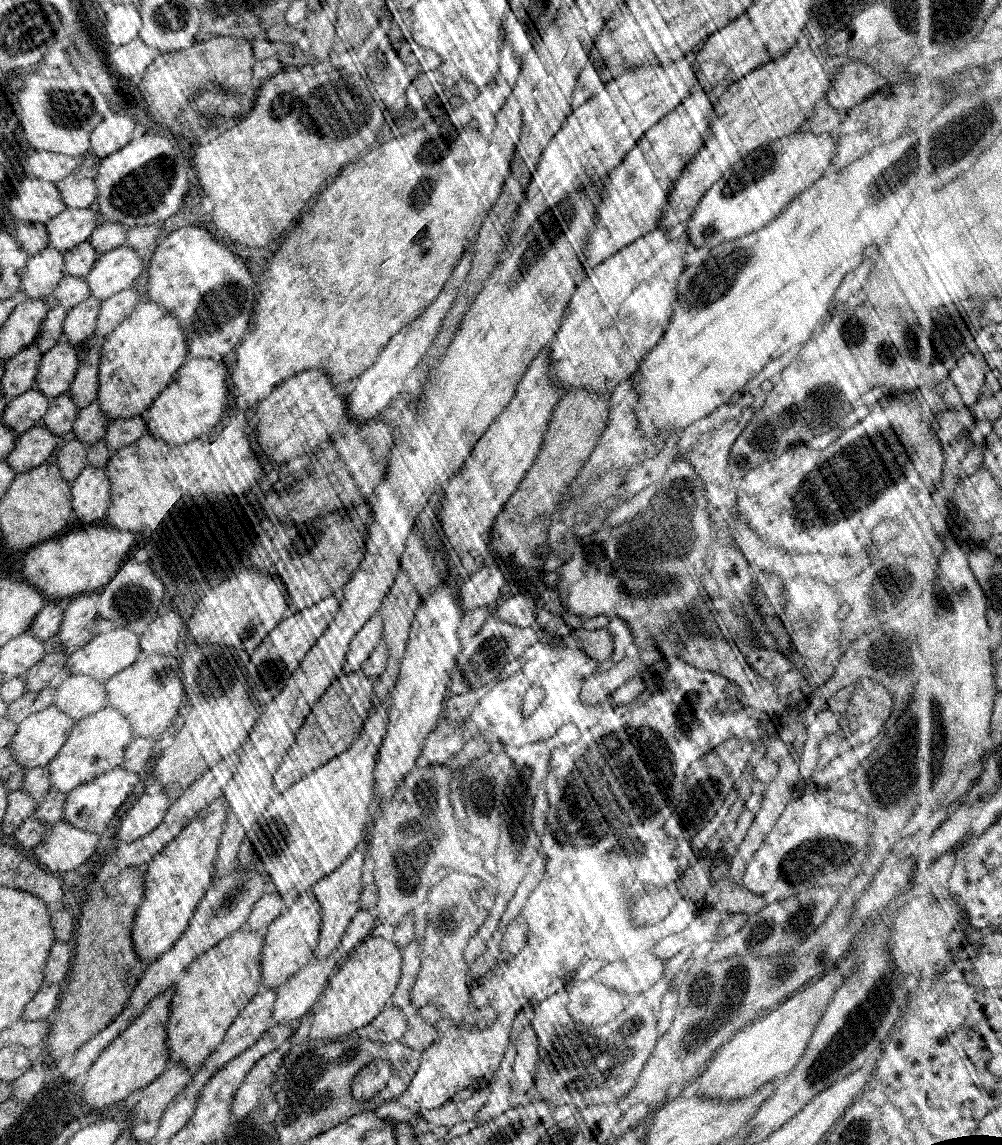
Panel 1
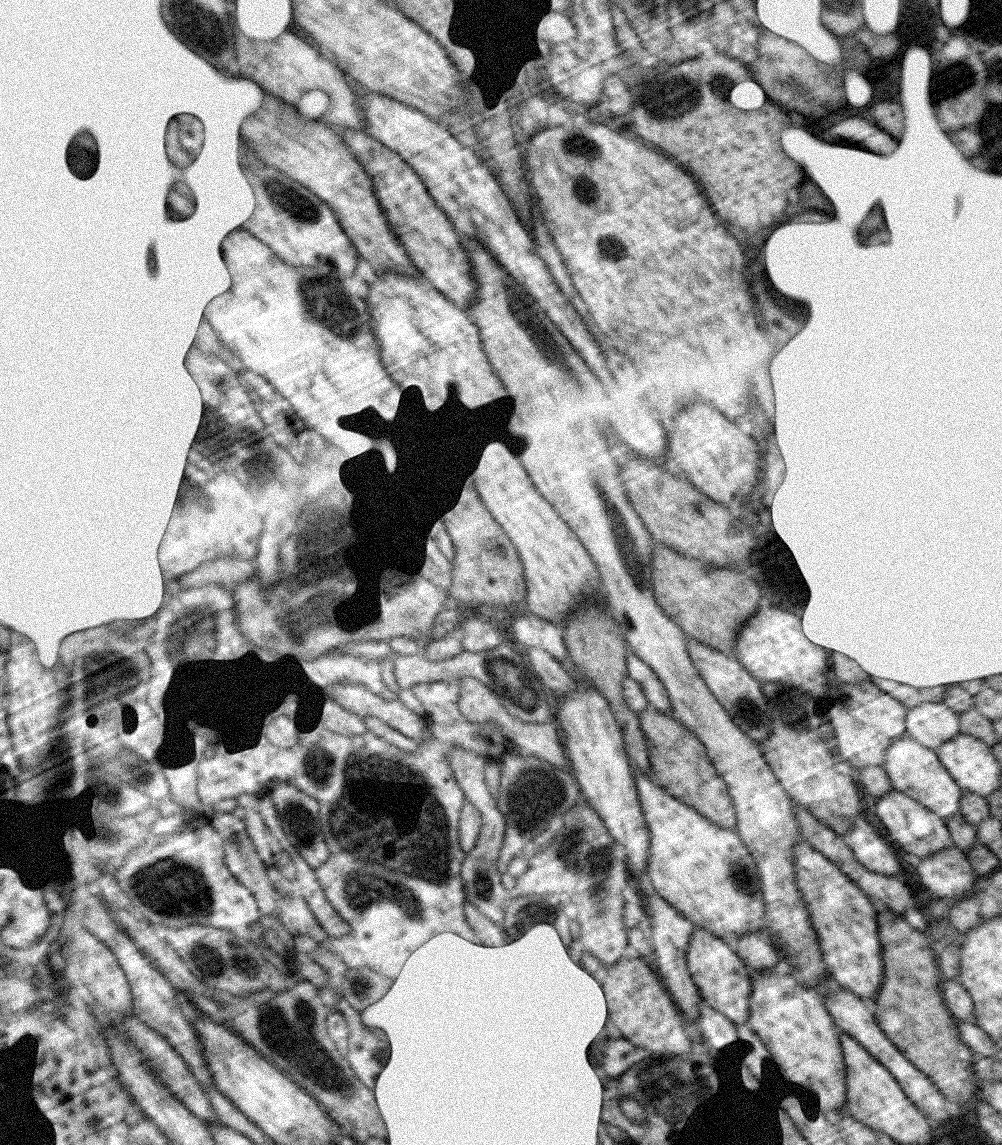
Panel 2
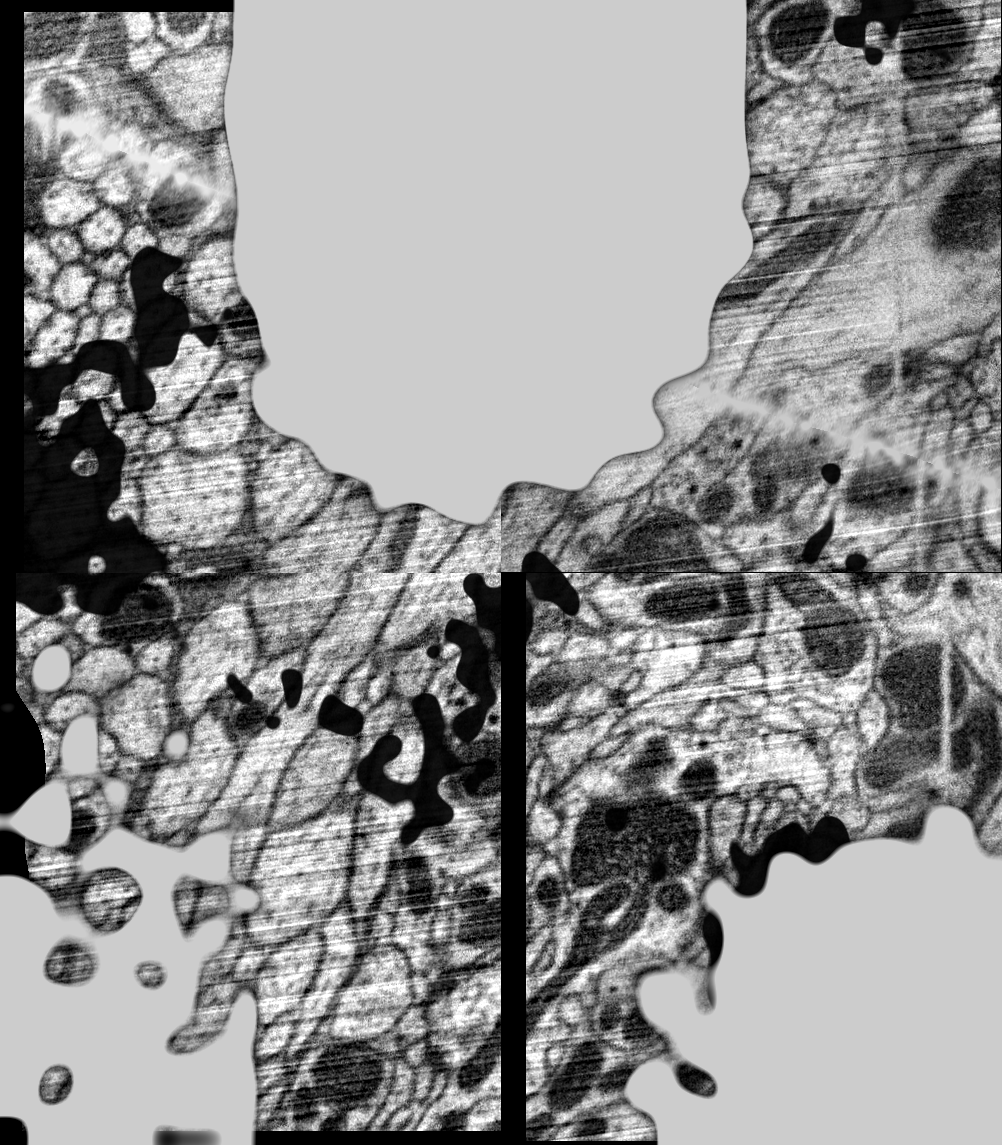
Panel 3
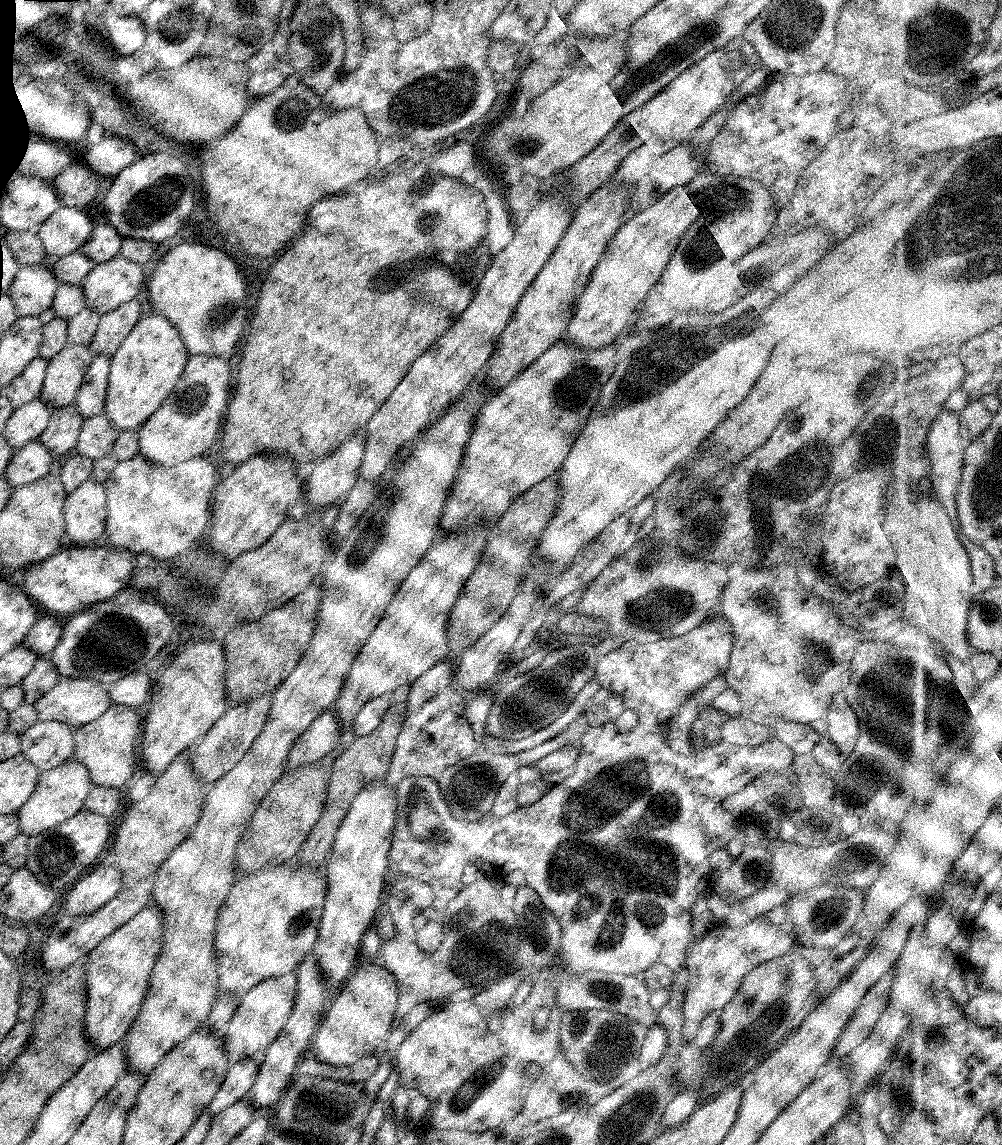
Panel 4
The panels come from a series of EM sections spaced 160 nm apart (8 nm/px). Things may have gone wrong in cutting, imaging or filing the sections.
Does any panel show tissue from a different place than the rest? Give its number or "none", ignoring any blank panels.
none

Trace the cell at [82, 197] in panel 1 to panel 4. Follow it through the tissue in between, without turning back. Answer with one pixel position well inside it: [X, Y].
[76, 187]

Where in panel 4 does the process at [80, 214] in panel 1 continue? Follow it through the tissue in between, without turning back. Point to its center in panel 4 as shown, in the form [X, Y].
[63, 234]

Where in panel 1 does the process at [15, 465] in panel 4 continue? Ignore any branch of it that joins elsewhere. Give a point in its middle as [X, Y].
[33, 449]

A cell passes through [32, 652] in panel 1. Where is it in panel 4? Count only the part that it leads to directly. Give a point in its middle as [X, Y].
[11, 670]

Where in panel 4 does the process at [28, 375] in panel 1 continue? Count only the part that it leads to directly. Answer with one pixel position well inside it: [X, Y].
[28, 386]

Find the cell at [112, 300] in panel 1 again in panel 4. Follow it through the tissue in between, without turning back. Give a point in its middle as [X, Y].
[115, 327]

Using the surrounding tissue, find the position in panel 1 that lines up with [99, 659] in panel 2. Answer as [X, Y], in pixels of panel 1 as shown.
[904, 637]

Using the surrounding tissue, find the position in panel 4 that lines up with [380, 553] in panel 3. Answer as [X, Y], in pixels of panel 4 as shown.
[355, 551]

